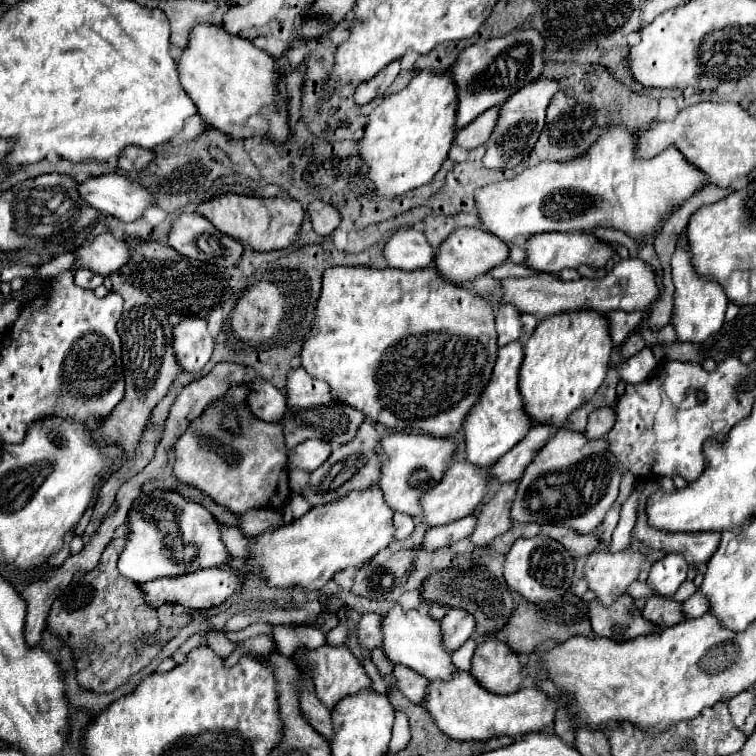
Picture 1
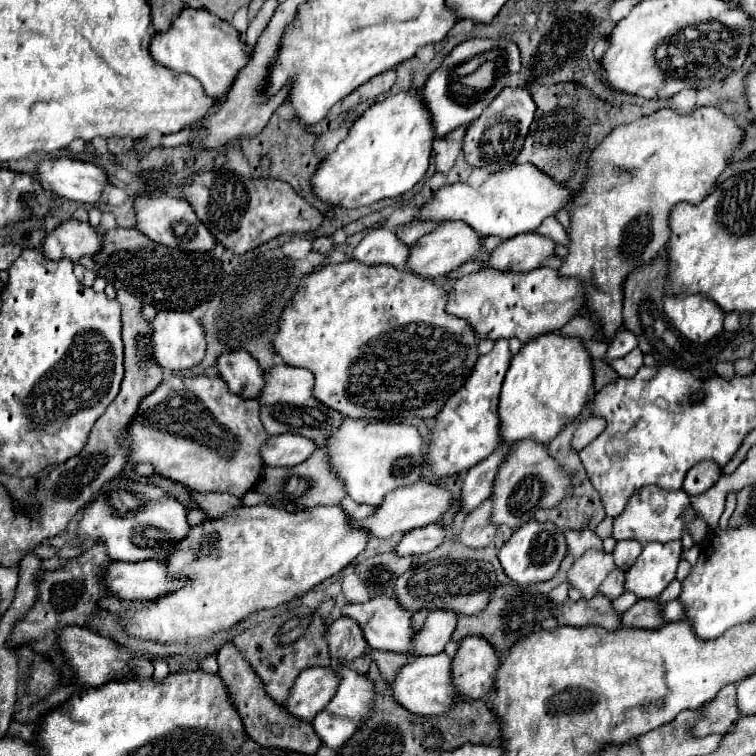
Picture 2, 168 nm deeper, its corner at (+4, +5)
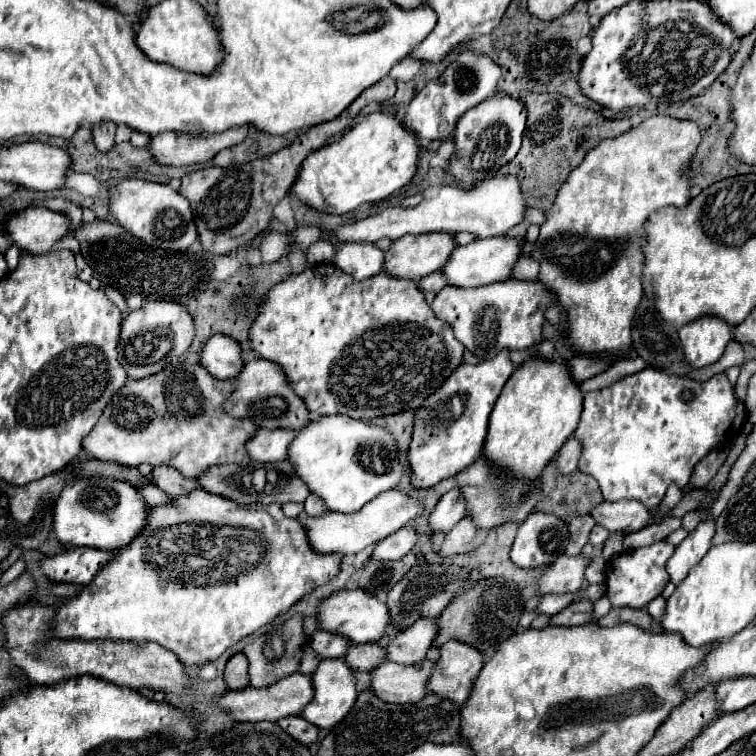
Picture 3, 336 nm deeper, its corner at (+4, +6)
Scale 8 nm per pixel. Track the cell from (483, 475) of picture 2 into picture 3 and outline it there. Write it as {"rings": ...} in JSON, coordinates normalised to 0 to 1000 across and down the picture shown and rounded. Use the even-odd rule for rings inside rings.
{"rings":[[[602,644],[583,657],[573,681],[567,684],[567,694],[573,702],[591,705],[599,700],[599,694],[604,694],[612,687],[612,679],[615,679],[615,660],[610,660],[610,649],[604,649]]]}

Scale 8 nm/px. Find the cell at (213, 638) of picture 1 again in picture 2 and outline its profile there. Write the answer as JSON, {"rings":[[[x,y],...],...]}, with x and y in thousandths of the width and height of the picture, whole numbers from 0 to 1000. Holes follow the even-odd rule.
{"rings":[[[298,852],[290,860],[287,868],[290,876],[290,894],[295,899],[295,905],[303,913],[303,921],[324,958],[327,971],[340,981],[340,984],[351,984],[358,989],[380,989],[380,992],[393,992],[401,997],[417,997],[419,989],[425,987],[422,974],[417,971],[411,955],[396,952],[385,944],[380,944],[366,929],[361,929],[348,910],[348,902],[343,899],[343,894],[335,889],[332,878],[319,870],[319,862],[313,862],[313,857],[308,852]]]}

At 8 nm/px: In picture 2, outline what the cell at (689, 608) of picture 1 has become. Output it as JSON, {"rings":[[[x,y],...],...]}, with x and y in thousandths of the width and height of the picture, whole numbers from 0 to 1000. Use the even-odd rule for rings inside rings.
{"rings":[[[890,794],[890,796],[882,796],[877,799],[874,804],[874,817],[880,823],[896,823],[903,817],[903,804],[901,804],[901,796],[898,794]]]}

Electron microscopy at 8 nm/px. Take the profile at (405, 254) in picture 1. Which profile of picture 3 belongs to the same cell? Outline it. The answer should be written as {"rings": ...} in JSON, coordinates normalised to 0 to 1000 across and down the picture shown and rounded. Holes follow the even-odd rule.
{"rings":[[[456,321],[443,337],[443,351],[470,369],[485,369],[507,358],[509,332],[496,321]]]}

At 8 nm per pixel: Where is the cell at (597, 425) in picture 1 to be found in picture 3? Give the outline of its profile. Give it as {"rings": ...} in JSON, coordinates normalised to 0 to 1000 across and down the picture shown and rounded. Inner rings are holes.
{"rings":[[[753,581],[737,599],[737,615],[739,615],[739,623],[745,628],[753,628],[763,620],[763,612],[766,612],[766,604],[769,604],[769,583],[763,581]]]}

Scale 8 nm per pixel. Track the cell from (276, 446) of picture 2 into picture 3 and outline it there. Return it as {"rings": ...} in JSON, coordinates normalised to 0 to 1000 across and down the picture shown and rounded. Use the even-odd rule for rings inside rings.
{"rings":[[[340,567],[340,573],[327,583],[327,599],[343,612],[369,612],[382,604],[382,586],[388,583],[388,570],[382,567]]]}

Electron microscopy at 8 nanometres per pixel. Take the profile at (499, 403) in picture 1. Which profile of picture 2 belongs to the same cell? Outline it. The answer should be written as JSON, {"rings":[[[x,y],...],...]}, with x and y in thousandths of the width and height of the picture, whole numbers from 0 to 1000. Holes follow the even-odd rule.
{"rings":[[[657,450],[647,468],[631,474],[626,492],[620,495],[620,503],[615,503],[615,508],[578,545],[575,561],[570,566],[565,614],[581,635],[618,624],[628,614],[639,611],[660,590],[663,577],[657,534],[673,479],[676,479],[673,450]]]}

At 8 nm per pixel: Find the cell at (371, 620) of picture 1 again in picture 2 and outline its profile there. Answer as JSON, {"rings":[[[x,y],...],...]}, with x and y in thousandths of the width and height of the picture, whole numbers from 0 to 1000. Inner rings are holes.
{"rings":[[[459,815],[446,817],[430,836],[430,847],[435,852],[435,865],[443,873],[459,873],[478,868],[485,857],[480,836],[475,825]]]}

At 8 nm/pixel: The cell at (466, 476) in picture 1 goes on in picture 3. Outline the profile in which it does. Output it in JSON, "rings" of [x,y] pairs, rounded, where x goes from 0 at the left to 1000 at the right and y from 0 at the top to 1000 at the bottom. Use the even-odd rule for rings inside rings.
{"rings":[[[517,647],[509,649],[504,655],[499,655],[496,660],[491,660],[488,665],[483,665],[483,671],[478,671],[478,676],[472,679],[443,679],[435,676],[427,684],[409,684],[403,676],[396,679],[398,692],[403,692],[406,700],[406,710],[411,716],[414,724],[419,724],[422,731],[454,731],[454,734],[467,734],[480,729],[483,724],[525,705],[530,697],[536,697],[541,689],[552,687],[562,673],[562,665],[557,660],[541,657],[536,652],[530,652],[528,647]]]}

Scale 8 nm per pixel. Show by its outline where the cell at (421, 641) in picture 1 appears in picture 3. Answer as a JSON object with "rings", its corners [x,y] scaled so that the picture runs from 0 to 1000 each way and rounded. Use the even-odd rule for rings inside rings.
{"rings":[[[462,779],[443,782],[419,806],[422,829],[430,832],[430,835],[451,837],[459,845],[467,845],[467,851],[499,851],[509,840],[509,832],[517,824],[517,813],[515,813],[515,803],[509,800],[512,784],[501,784],[501,787],[495,788],[491,790],[480,779],[470,779],[470,782],[462,782]]]}

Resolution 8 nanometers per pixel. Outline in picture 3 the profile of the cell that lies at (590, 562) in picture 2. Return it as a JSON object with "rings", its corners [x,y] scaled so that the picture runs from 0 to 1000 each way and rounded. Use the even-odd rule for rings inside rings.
{"rings":[[[771,731],[763,737],[742,734],[734,745],[729,745],[718,763],[710,771],[710,784],[755,784],[766,782],[769,771],[774,769],[774,753],[779,750],[782,737],[774,737]]]}

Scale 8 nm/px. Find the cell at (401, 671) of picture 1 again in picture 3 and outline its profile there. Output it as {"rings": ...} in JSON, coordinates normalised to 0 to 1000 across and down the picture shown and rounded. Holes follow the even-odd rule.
{"rings":[[[499,851],[488,853],[464,853],[456,874],[464,885],[478,885],[478,888],[493,888],[509,874],[509,858],[501,856]]]}

